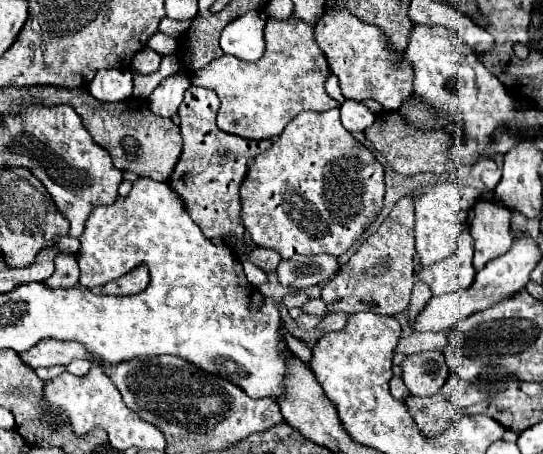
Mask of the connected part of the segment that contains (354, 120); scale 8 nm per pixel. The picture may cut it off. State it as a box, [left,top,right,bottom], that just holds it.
[341,100,375,132]

